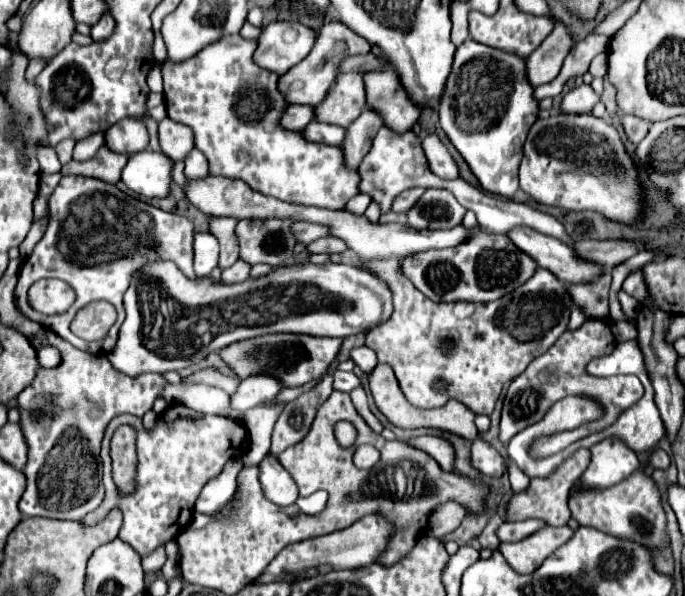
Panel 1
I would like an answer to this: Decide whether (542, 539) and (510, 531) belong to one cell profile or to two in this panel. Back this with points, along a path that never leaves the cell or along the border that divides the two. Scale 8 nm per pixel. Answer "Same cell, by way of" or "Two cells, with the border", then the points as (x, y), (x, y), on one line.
Two cells, with the border (500, 542), (519, 542), (519, 540), (527, 539), (527, 536), (532, 536), (533, 532), (537, 532), (537, 530), (546, 526)

